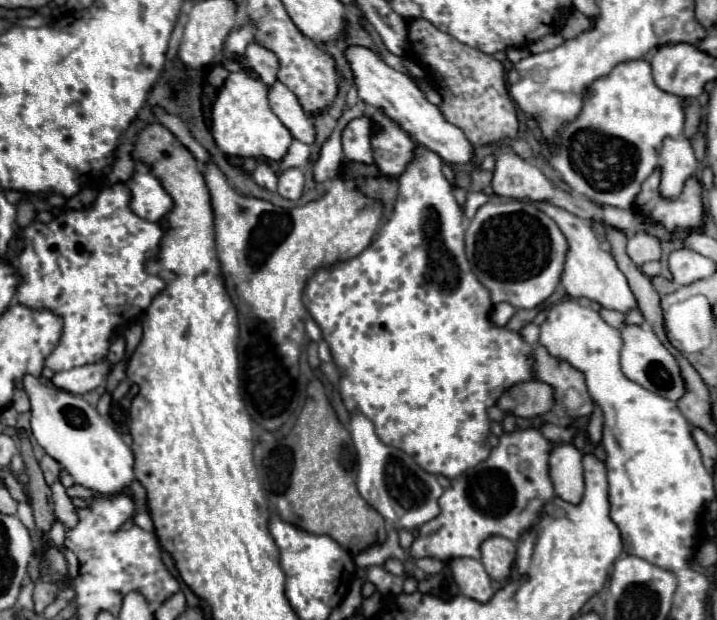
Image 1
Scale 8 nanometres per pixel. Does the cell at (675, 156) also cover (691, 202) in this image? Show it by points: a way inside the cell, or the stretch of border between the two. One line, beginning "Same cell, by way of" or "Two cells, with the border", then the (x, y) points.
Two cells, with the border (658, 168), (661, 174), (659, 193), (666, 200), (679, 198), (686, 182), (690, 178), (696, 177)

